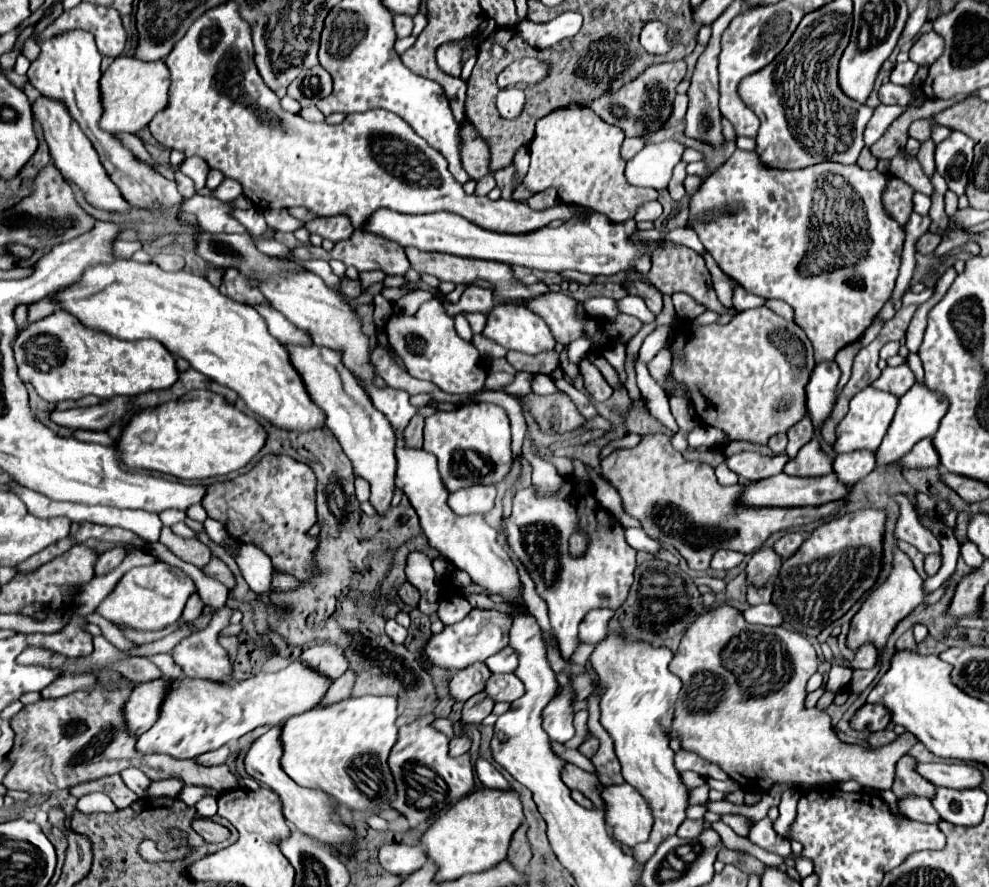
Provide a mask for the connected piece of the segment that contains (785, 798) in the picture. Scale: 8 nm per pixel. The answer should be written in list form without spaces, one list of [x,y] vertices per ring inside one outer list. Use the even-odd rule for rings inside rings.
[[[785,790],[783,796],[781,796],[781,806],[779,806],[779,818],[777,822],[773,824],[775,832],[783,838],[787,838],[787,832],[789,832],[789,826],[795,818],[795,808],[797,808],[797,800],[799,800],[801,792],[799,790]]]

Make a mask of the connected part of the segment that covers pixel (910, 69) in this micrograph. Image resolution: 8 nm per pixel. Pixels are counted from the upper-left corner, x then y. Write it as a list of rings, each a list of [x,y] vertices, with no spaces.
[[[907,60],[905,64],[897,64],[891,72],[891,82],[893,84],[909,84],[913,80],[913,76],[917,74],[917,70],[919,70],[919,64],[915,64],[911,60]]]

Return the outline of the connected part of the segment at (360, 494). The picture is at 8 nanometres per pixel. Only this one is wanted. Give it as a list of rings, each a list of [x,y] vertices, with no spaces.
[[[355,478],[355,495],[359,502],[367,502],[370,498],[370,485],[369,483],[361,478]]]

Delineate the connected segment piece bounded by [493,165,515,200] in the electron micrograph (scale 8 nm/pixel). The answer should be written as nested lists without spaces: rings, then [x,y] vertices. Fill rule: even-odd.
[[[510,165],[505,170],[497,170],[493,174],[495,180],[497,180],[497,186],[501,188],[501,198],[505,198],[505,200],[513,200],[513,194],[509,192],[509,176],[511,176],[511,170],[512,172],[515,171],[514,165]]]

